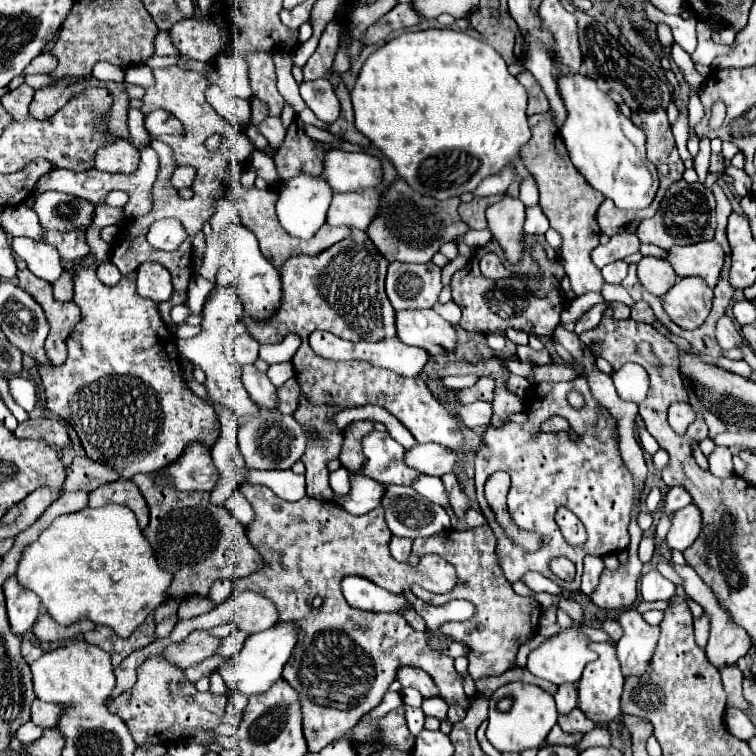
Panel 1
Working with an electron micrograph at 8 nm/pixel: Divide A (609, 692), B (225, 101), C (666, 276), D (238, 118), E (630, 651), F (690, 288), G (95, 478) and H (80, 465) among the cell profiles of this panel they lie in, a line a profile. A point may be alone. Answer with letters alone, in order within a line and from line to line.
A
B D
C
E
F
G H

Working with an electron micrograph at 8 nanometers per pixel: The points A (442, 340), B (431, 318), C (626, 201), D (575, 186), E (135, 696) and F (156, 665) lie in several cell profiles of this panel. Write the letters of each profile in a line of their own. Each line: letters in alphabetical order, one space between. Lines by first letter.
A B
C
D
E F

